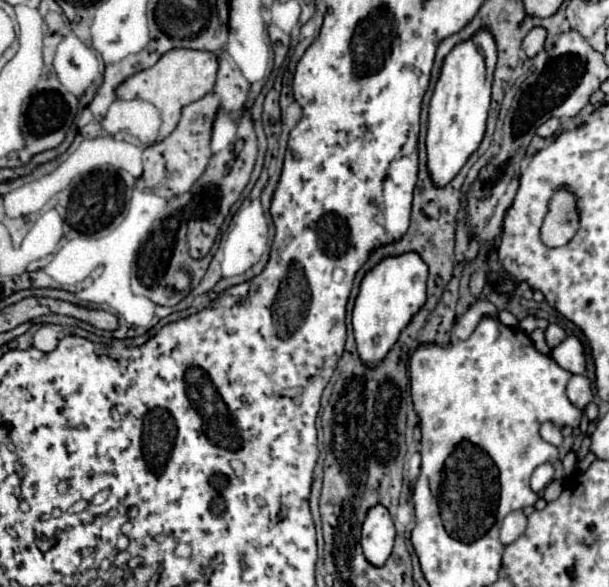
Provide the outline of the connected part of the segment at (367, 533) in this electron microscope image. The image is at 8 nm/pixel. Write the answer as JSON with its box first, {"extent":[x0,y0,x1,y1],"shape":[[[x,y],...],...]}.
{"extent":[361,505,395,565],"shape":[[[375,505],[367,513],[361,531],[361,547],[371,565],[383,565],[391,555],[395,539],[395,527],[387,507]]]}

